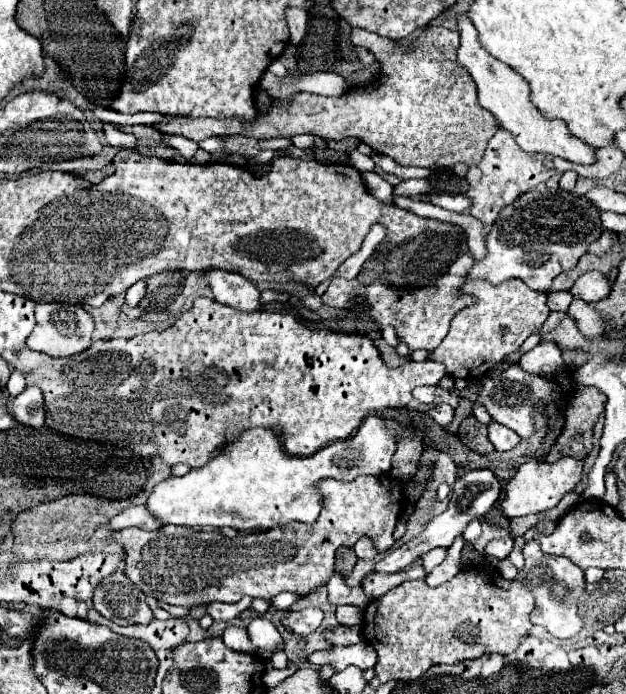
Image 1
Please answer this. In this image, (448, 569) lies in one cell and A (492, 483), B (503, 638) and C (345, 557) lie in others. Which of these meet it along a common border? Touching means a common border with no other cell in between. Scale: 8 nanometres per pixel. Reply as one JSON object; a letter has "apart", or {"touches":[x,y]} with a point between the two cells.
{"A":{"touches":[454,539]},"B":{"touches":[439,584]},"C":"apart"}

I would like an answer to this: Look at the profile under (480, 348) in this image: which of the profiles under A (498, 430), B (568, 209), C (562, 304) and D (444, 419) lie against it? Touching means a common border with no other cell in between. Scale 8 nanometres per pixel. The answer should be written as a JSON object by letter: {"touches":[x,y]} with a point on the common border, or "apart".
{"A":"apart","B":{"touches":[506,281]},"C":{"touches":[546,303]},"D":"apart"}

